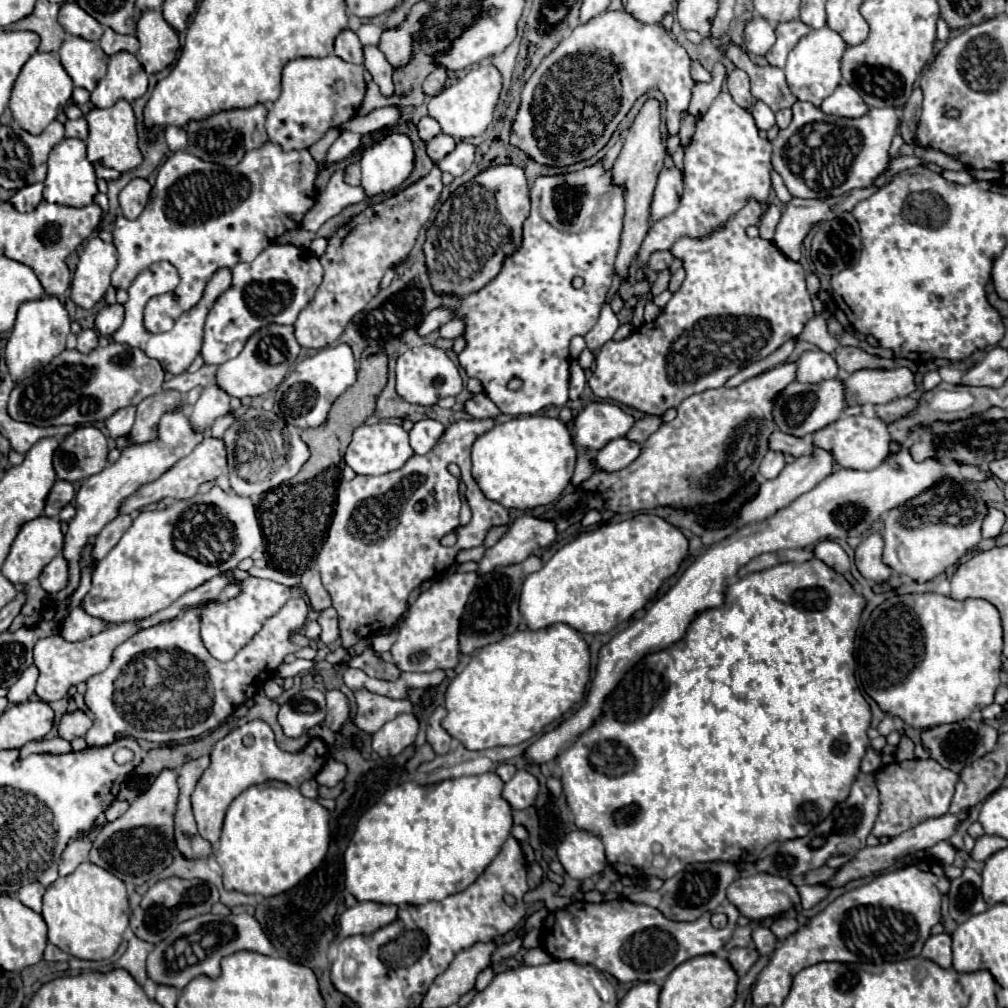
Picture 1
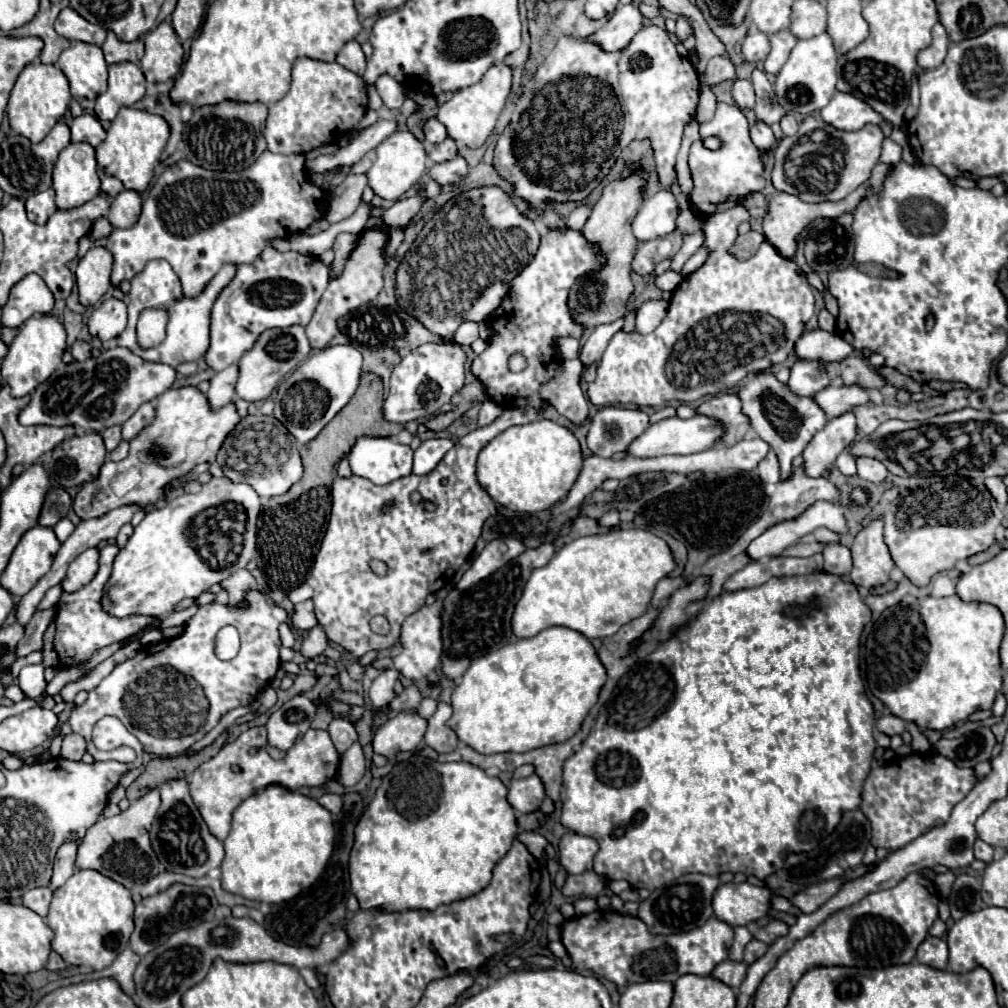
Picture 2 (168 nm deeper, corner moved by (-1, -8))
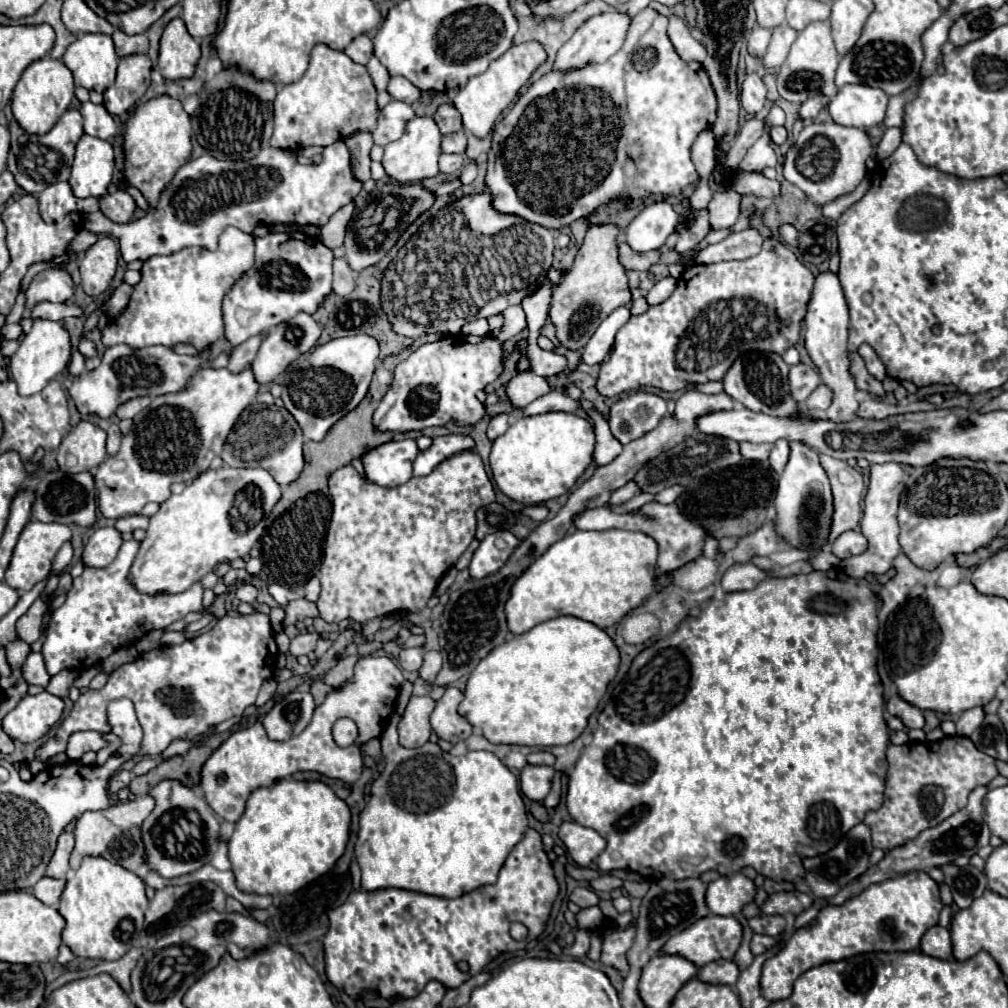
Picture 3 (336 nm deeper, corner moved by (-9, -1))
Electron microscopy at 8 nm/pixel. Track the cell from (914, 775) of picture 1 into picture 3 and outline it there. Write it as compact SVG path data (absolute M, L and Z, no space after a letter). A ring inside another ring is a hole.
M963 735L943 737L935 743L891 743L887 749L887 761L889 771L883 807L869 811L863 819L863 823L871 829L873 847L883 851L901 847L905 841L915 839L921 831L939 825L967 805L967 795L975 787L987 785L999 775L995 759L975 749L975 743Z

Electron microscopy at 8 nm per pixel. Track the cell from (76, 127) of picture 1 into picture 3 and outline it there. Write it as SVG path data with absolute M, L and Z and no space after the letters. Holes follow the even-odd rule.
M87 101L87 103L81 105L79 111L85 119L83 127L85 127L87 135L93 135L93 137L99 137L99 139L105 139L105 141L111 141L117 135L119 127L103 105L95 105L95 103Z

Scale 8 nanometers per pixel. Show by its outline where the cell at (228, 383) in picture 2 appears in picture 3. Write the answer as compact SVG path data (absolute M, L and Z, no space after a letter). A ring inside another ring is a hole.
M261 335L259 337L249 337L247 341L243 341L243 345L237 345L233 347L233 353L231 353L231 361L229 361L229 369L233 373L239 373L241 369L245 369L257 355L257 349L261 345Z

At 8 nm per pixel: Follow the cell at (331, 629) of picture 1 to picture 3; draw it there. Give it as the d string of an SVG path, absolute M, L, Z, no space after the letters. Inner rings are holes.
M299 633L295 639L291 639L291 645L289 645L289 653L299 657L299 655L309 655L313 649L315 649L315 643L317 643L319 635L317 633Z

